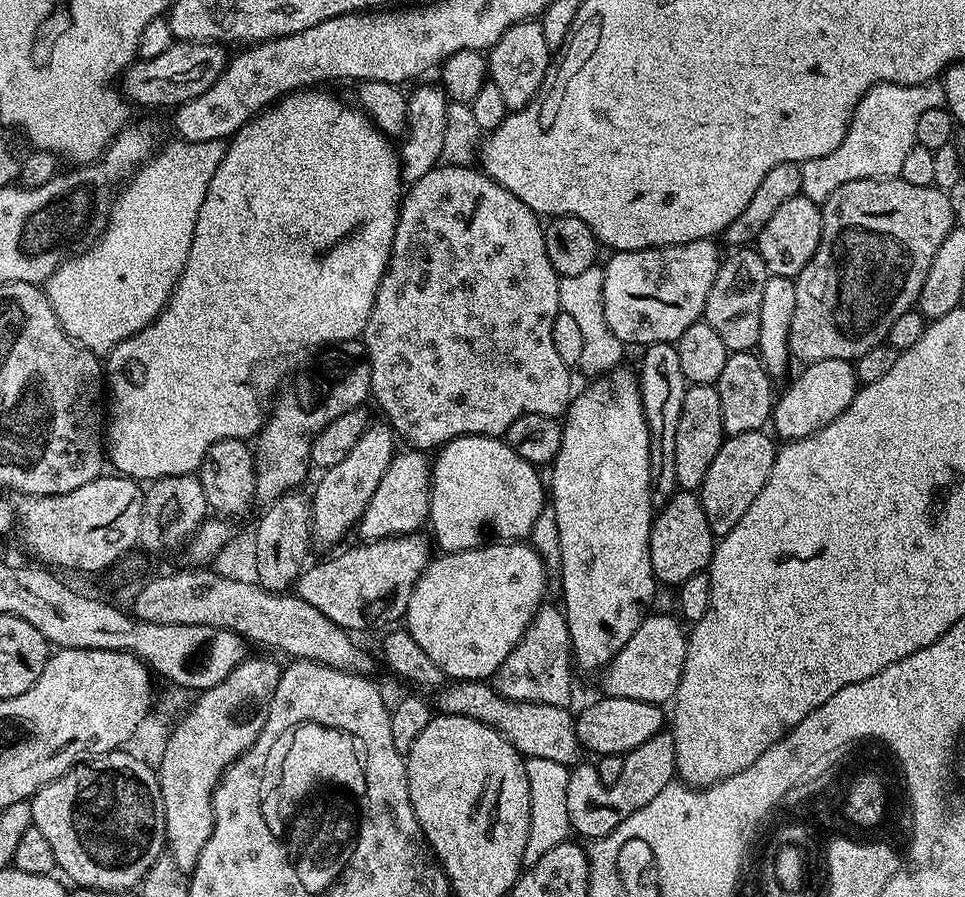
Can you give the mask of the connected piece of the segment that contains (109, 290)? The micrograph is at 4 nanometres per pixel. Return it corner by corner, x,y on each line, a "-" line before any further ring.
172,138
172,141
167,144
168,141
148,163
136,169
136,175
119,189
116,199
112,201
112,212
108,215
108,225
99,240
87,252
81,252
65,260
61,264
60,269
46,282
48,301
58,318
58,322
64,327
64,333
71,340
75,340
77,344
82,345
83,348
90,349
91,352
107,354
112,351
114,346
118,346
126,338
130,338
134,334
141,332
168,305
172,291
174,291
176,283
180,281
180,276
184,273
186,258
190,254
190,246
194,242
194,226
198,222
198,210
202,210
202,198
206,198
206,190
210,186
210,178
214,178
214,170
218,170
218,162
222,162
226,144
223,140
190,142
189,140
179,138

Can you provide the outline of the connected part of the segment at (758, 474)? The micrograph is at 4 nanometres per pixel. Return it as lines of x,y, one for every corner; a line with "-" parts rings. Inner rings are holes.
761,430
729,436
722,442
718,454
714,454
714,462
710,462
710,470
706,470
706,478
702,478
698,489
702,510
706,510
706,522
710,522
713,537
730,534
730,530
738,526
742,514
750,510
754,498
762,494
762,486
766,486
766,478
770,478
778,451
777,441
766,433

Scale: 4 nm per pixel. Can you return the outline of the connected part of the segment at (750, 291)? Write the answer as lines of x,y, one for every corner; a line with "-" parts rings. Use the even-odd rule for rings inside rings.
737,247
721,259
702,319
726,342
729,352
751,352
756,348
762,322
762,290
766,290
769,275
766,262
762,262
755,247

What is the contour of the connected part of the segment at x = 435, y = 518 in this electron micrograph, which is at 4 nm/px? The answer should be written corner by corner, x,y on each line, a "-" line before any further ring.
456,436
453,440
448,441
443,448
435,453
432,465
432,497
430,498
430,506
428,507
428,524
431,539
440,547
441,553
465,552
471,548
479,548
489,542
520,542
525,538
531,537
534,522
538,522
538,514
542,514
542,510
546,507
546,484
540,481
537,465
526,462
526,458
518,458
518,454
514,454
514,450
510,450
510,446
505,444
503,439
495,436

